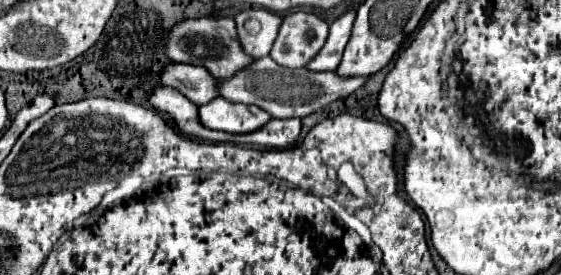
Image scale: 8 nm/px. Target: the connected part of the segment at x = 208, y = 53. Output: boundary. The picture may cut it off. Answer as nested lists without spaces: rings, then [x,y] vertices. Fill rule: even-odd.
[[[199,18],[181,22],[175,26],[175,30],[171,30],[171,40],[167,40],[167,54],[171,54],[171,60],[175,62],[207,66],[207,70],[221,78],[233,78],[239,70],[255,62],[255,58],[245,54],[241,48],[233,18]]]

